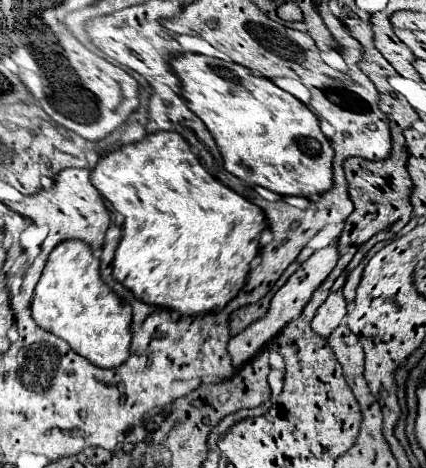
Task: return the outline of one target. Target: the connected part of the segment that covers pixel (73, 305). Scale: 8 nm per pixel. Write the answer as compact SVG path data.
M67 239L59 243L45 265L45 271L35 287L31 303L33 319L43 327L65 339L69 347L97 367L117 367L129 357L131 343L131 311L107 287L99 273L101 261L93 257L85 241Z

